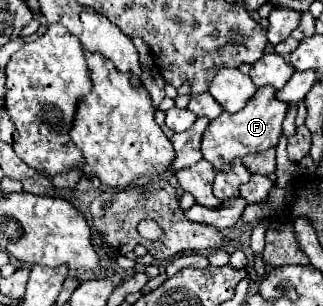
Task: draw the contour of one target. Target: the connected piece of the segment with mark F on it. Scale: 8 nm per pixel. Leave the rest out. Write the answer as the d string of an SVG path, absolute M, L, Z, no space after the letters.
M260 87L254 97L246 103L244 109L238 113L226 113L222 111L210 125L206 127L202 135L202 155L206 161L210 161L216 169L228 169L232 161L242 159L248 153L262 153L268 149L274 149L282 135L282 121L288 113L288 103L276 99L274 87Z

